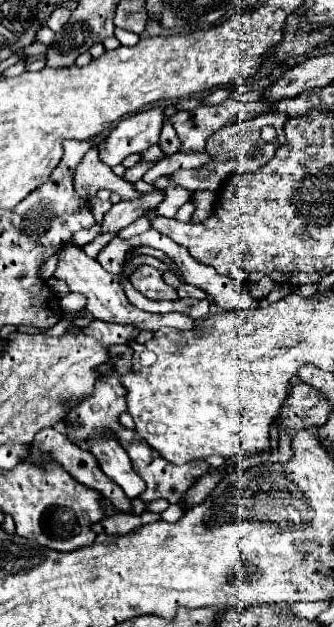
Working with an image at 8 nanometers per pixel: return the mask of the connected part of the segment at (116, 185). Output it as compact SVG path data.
M91 147L89 153L85 153L83 161L79 163L77 167L77 175L75 175L75 191L83 197L83 199L93 199L95 193L99 189L109 189L109 191L115 191L119 193L121 199L127 199L127 201L133 201L133 199L139 199L143 197L143 193L139 193L133 183L129 183L127 179L123 177L117 177L109 165L105 165L101 159L99 159L99 151L97 147Z

